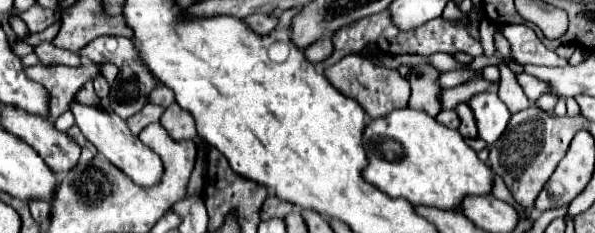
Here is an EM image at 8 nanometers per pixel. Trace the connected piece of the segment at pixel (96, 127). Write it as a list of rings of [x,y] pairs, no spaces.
[[[79,101],[71,103],[71,111],[75,115],[75,123],[79,125],[81,133],[97,147],[97,151],[103,157],[107,157],[135,185],[139,185],[139,187],[153,187],[153,185],[157,185],[161,181],[161,177],[163,177],[161,157],[153,149],[149,149],[147,145],[143,145],[139,141],[139,137],[129,131],[127,123],[121,117],[117,117],[115,113],[109,113],[105,109],[95,109],[95,107],[81,105]]]

